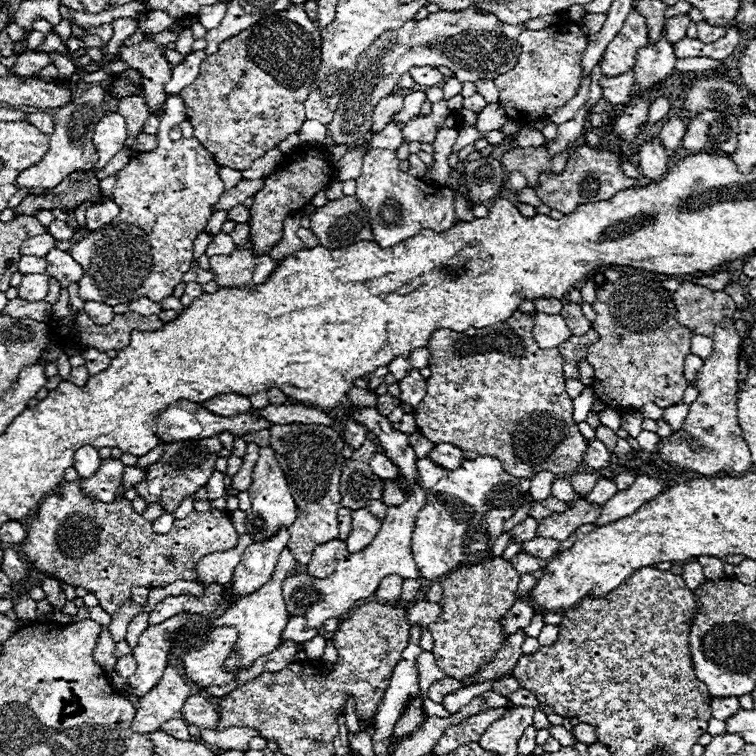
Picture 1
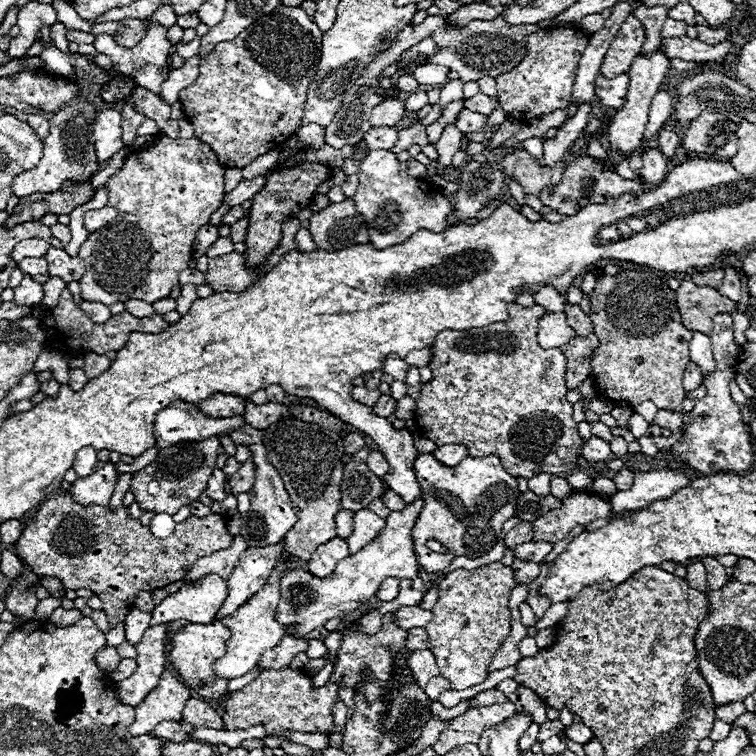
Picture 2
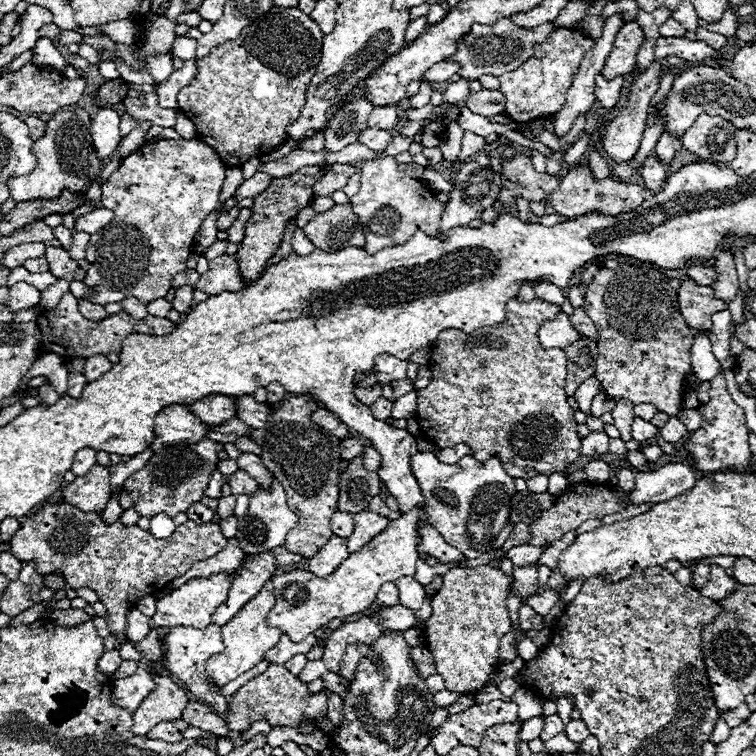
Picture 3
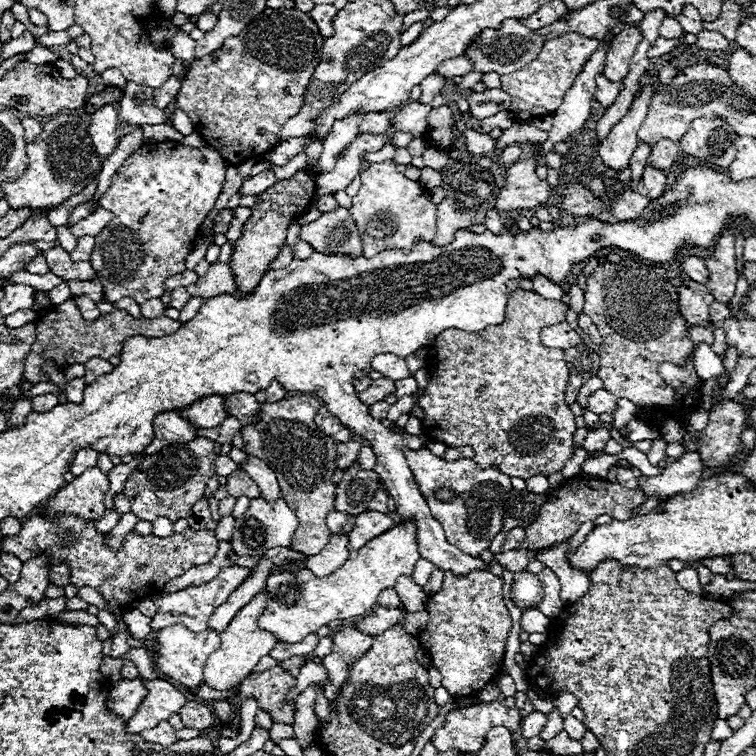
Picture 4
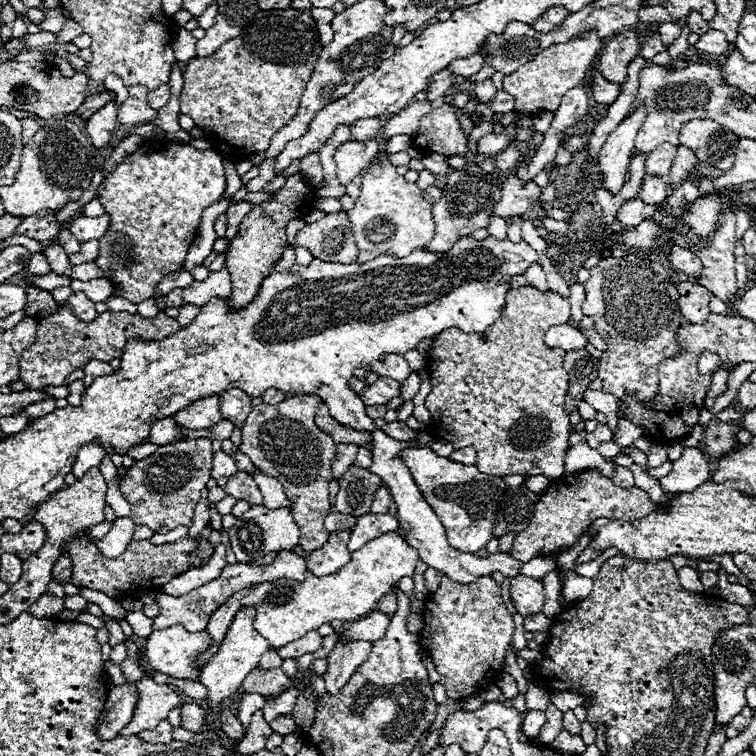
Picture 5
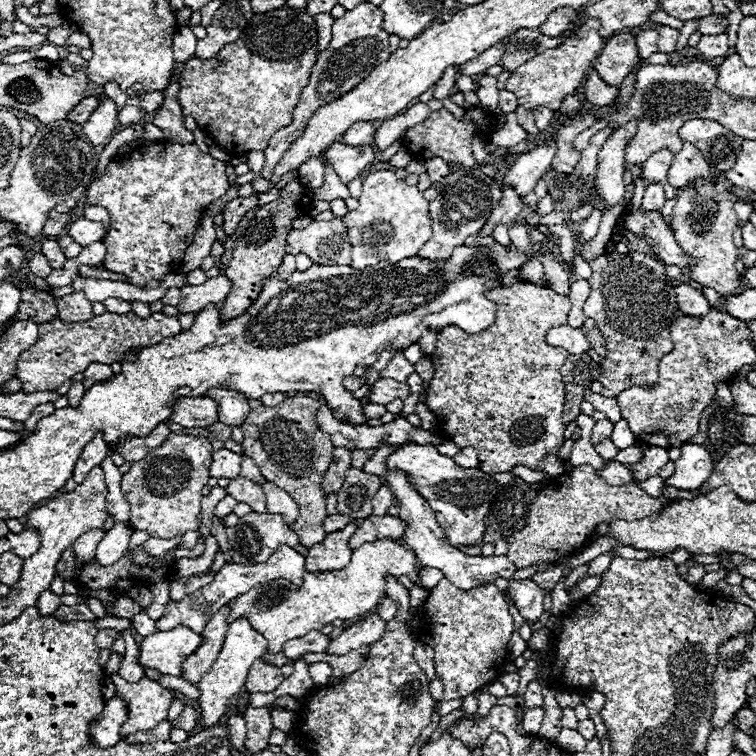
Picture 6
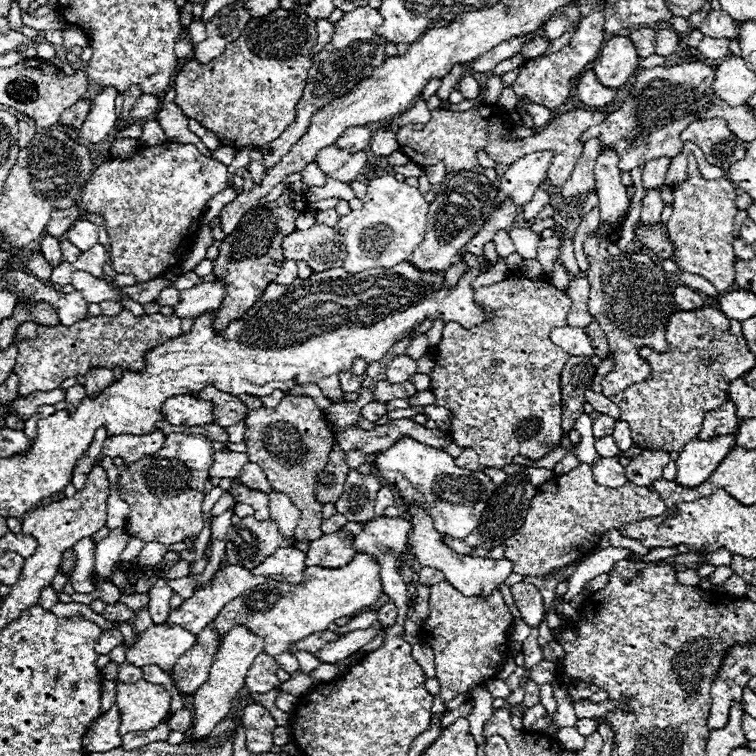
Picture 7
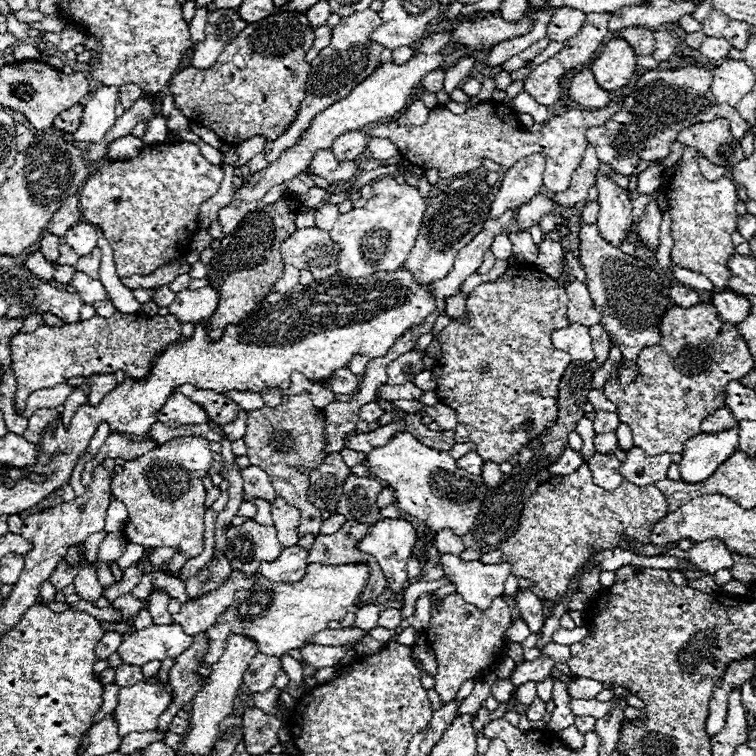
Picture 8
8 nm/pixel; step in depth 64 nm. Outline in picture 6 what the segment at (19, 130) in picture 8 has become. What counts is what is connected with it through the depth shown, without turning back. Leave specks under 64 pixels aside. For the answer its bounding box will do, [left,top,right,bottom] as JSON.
[20,120,36,146]

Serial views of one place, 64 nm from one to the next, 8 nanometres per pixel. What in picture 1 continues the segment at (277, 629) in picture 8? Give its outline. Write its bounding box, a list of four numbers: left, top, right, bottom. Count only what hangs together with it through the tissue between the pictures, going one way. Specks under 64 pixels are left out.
[282,484,426,630]

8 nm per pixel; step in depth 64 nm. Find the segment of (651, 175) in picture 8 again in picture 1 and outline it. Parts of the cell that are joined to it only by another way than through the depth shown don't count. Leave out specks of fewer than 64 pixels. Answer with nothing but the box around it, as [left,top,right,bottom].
[658,118,686,152]

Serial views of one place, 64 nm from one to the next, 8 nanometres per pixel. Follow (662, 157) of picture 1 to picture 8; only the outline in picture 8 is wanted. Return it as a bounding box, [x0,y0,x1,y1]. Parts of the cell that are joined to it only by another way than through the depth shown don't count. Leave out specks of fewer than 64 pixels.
[638,200,662,252]

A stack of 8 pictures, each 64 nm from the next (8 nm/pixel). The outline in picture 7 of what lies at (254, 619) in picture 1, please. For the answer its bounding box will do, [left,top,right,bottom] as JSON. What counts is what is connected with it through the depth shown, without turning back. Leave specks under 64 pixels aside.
[190,626,264,742]

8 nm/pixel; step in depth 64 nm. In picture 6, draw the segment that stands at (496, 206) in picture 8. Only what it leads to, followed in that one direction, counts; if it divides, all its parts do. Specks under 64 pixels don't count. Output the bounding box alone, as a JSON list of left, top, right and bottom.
[502,140,556,198]

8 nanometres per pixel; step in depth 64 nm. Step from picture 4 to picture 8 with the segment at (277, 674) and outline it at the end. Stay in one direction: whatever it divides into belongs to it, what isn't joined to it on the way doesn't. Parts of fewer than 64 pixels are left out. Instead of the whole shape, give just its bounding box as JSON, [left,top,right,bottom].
[244,654,282,692]

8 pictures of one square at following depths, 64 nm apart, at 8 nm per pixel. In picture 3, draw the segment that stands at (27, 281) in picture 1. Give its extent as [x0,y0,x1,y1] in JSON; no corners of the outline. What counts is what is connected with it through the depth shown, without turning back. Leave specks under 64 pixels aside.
[6,282,40,312]

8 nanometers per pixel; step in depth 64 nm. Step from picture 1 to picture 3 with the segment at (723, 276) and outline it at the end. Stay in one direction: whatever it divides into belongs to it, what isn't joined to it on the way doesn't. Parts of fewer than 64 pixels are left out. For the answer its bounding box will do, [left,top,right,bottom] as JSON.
[686,264,716,286]

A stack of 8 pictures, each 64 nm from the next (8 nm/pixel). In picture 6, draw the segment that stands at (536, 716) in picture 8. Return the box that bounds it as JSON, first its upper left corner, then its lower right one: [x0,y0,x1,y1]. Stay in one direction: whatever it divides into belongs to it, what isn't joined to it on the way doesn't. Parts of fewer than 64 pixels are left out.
[522,708,544,736]

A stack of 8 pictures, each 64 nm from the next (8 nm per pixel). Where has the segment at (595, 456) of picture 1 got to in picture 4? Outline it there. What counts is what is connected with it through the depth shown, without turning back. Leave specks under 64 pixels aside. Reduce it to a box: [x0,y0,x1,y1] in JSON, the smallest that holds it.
[584,428,610,452]

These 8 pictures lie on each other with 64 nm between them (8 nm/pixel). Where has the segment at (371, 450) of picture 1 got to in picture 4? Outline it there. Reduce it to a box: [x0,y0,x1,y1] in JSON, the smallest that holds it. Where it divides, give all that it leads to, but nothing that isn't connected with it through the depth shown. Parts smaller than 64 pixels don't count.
[334,462,382,514]

